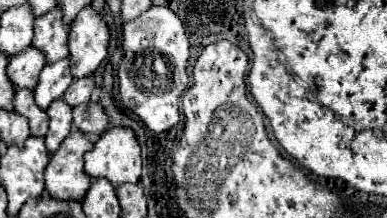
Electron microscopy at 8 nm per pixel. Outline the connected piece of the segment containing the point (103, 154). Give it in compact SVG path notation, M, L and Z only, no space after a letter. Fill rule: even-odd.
M110 127L86 155L86 173L90 177L108 177L114 187L138 183L142 171L140 143L130 127Z

